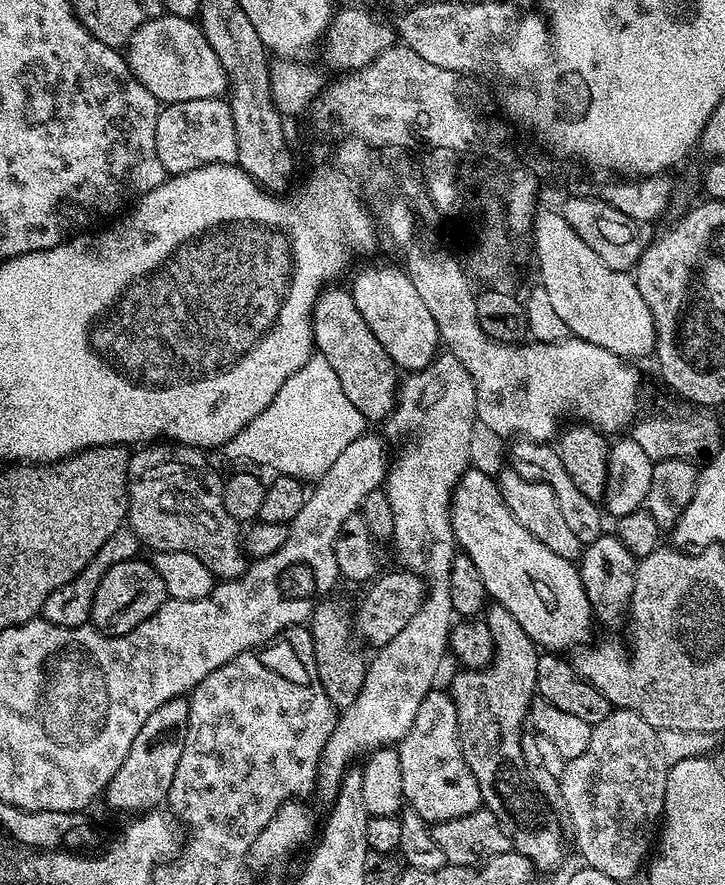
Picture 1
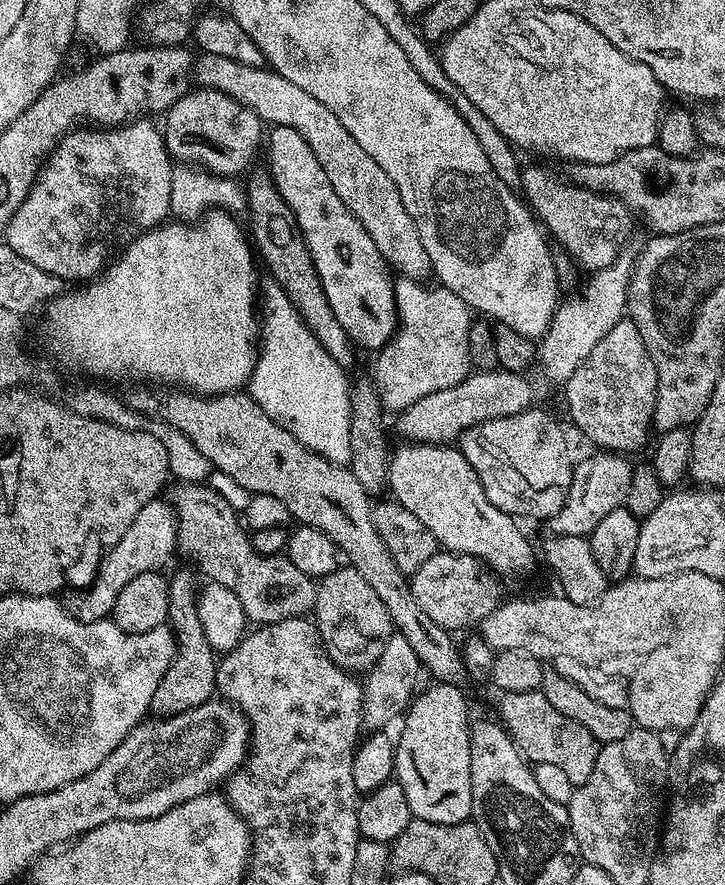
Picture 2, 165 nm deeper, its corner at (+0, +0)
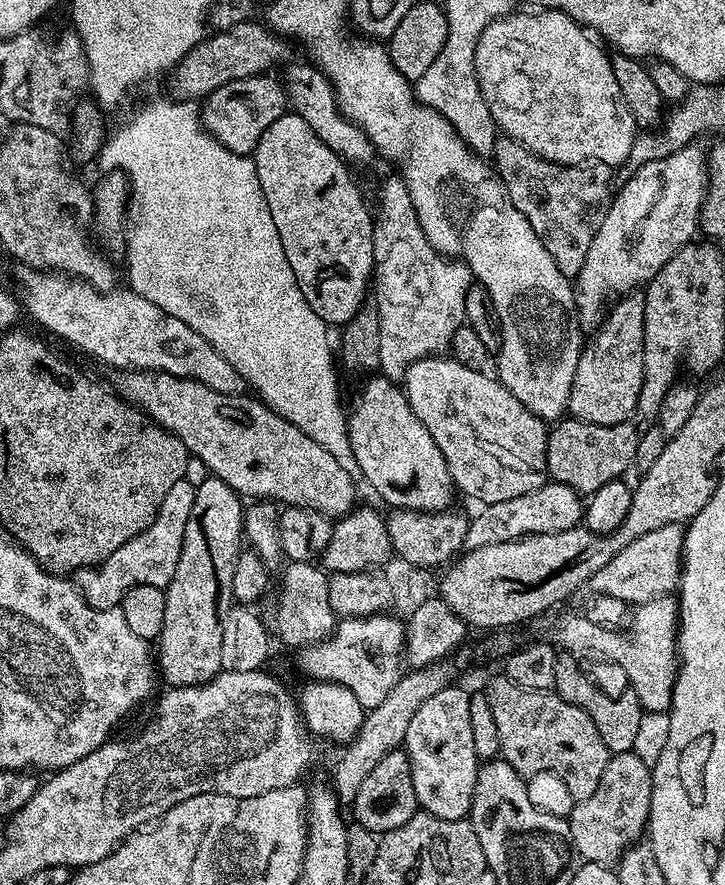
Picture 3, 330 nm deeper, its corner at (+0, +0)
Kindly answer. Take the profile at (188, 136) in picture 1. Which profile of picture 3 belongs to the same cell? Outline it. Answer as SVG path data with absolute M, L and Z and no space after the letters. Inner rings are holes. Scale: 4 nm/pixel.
M265 74L251 76L234 82L226 82L226 86L218 86L206 97L202 104L202 123L204 130L222 146L239 156L255 153L262 134L278 117L285 115L290 101L287 91L275 75Z

